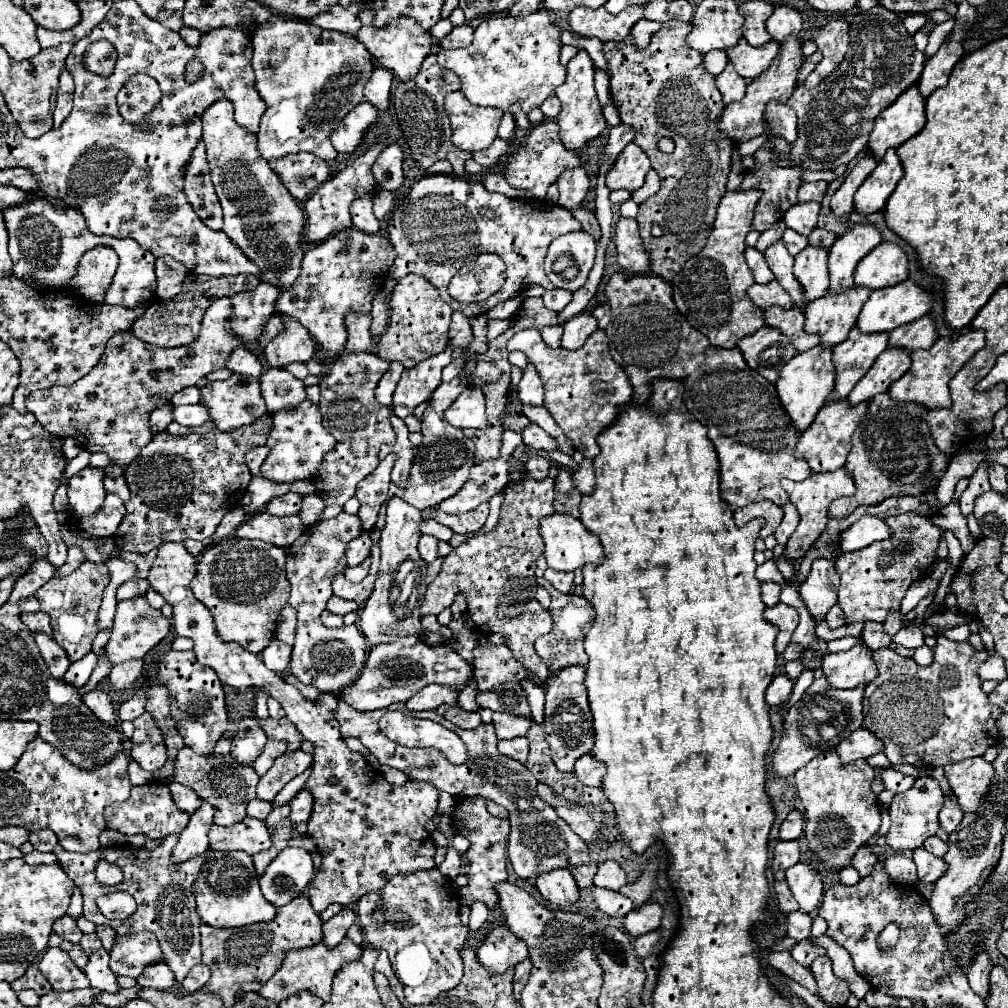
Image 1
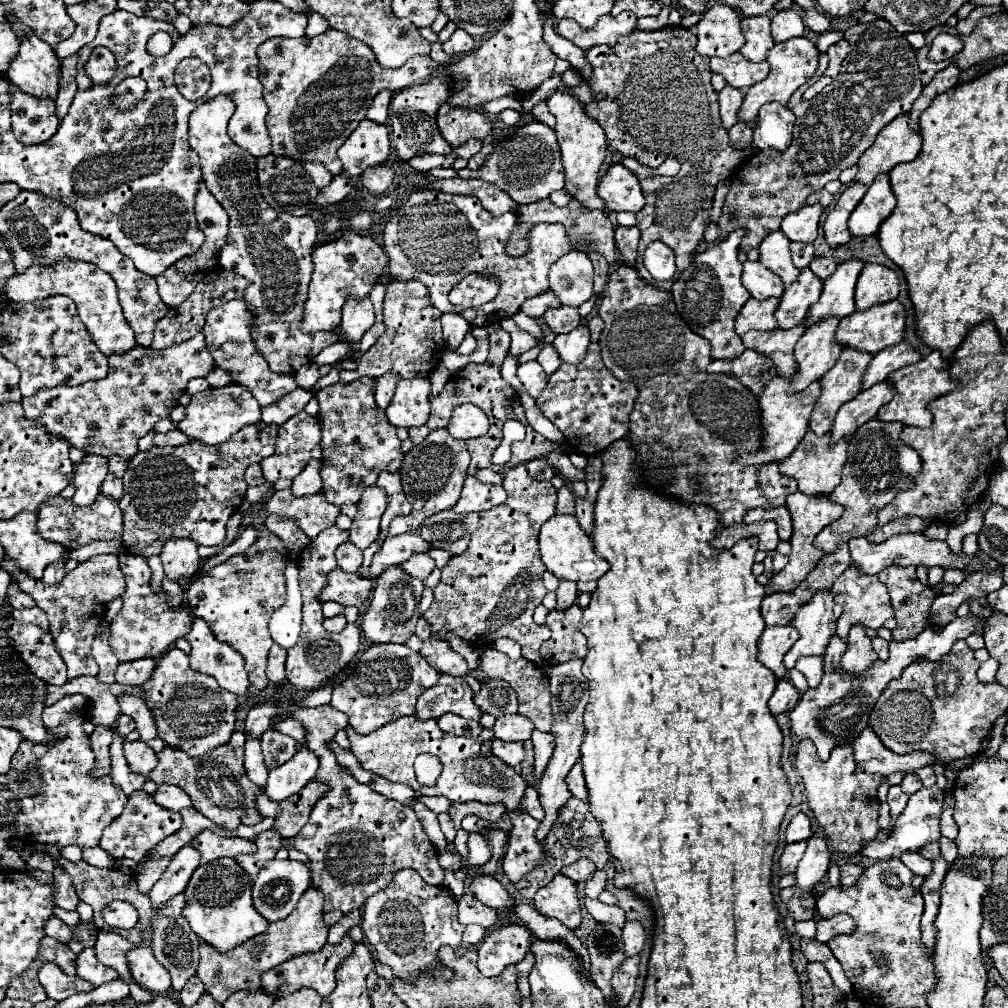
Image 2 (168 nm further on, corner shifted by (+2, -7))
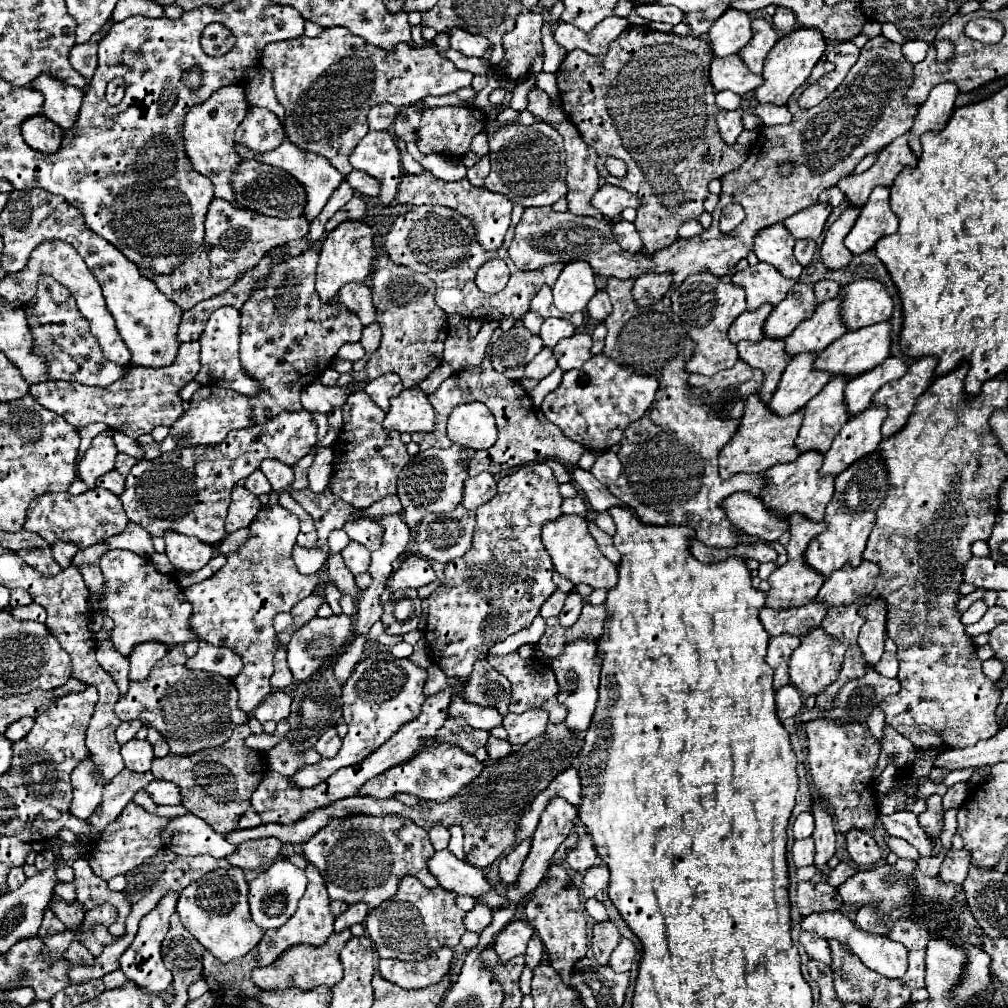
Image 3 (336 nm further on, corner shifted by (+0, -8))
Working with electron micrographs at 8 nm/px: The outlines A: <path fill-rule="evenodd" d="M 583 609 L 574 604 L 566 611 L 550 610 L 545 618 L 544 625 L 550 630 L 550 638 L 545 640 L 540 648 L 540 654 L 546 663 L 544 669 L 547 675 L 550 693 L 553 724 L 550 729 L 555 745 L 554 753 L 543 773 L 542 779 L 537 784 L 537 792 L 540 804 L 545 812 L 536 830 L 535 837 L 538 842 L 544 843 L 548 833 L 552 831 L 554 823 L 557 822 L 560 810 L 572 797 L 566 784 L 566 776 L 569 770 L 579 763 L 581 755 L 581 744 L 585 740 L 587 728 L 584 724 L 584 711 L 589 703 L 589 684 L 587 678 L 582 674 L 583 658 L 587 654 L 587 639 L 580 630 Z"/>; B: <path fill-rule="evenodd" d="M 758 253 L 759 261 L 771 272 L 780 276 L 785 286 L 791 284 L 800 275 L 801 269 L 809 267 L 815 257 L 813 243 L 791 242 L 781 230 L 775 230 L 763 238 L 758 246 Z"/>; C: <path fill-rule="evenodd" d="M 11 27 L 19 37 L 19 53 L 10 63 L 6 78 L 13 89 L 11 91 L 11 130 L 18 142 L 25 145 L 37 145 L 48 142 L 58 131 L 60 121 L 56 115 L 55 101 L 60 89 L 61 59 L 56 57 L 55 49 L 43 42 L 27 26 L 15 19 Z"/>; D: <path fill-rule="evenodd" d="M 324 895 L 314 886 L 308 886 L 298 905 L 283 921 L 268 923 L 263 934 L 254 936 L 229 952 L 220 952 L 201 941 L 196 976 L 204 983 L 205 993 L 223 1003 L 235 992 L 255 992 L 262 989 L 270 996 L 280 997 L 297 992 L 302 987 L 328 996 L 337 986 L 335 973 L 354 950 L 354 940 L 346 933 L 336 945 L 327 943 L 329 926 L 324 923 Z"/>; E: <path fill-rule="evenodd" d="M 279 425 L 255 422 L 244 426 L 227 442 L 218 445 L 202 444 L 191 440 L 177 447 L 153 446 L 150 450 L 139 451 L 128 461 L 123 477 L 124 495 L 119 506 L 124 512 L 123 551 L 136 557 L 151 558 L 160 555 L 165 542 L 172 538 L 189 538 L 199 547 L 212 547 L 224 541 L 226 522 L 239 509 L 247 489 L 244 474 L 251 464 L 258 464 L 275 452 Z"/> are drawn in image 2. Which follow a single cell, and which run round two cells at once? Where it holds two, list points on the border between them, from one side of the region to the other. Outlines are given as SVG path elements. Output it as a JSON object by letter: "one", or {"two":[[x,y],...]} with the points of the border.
{"A":{"two":[[582,659],[575,657],[546,666]]},"B":{"two":[[791,242],[789,244],[791,260],[800,269]]},"C":{"two":[[13,86],[15,85],[36,97],[48,98],[54,101]]},"D":{"two":[[327,943],[320,949],[295,955],[264,971],[259,976],[261,988]]},"E":"one"}

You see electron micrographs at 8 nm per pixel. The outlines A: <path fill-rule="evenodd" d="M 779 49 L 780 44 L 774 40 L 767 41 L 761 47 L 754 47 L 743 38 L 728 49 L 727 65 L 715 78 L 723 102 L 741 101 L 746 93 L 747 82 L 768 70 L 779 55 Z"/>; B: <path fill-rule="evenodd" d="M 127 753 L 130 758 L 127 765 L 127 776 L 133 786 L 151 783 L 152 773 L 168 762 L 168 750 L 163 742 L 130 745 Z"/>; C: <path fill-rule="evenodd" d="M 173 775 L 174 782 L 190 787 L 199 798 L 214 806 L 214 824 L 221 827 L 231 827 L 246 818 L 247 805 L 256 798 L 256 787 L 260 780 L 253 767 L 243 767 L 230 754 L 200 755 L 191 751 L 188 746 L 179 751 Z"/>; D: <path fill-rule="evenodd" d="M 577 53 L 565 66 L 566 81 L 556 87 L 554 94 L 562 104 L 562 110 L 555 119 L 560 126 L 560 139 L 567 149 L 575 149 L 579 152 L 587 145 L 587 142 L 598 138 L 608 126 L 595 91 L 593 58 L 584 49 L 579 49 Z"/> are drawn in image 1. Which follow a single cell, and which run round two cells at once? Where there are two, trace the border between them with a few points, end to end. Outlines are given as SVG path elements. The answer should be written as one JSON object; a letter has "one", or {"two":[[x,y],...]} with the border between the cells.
{"A":{"two":[[730,59],[733,68],[747,81]]},"B":{"two":[[130,759],[133,759],[143,769],[151,773]]},"C":"one","D":"one"}

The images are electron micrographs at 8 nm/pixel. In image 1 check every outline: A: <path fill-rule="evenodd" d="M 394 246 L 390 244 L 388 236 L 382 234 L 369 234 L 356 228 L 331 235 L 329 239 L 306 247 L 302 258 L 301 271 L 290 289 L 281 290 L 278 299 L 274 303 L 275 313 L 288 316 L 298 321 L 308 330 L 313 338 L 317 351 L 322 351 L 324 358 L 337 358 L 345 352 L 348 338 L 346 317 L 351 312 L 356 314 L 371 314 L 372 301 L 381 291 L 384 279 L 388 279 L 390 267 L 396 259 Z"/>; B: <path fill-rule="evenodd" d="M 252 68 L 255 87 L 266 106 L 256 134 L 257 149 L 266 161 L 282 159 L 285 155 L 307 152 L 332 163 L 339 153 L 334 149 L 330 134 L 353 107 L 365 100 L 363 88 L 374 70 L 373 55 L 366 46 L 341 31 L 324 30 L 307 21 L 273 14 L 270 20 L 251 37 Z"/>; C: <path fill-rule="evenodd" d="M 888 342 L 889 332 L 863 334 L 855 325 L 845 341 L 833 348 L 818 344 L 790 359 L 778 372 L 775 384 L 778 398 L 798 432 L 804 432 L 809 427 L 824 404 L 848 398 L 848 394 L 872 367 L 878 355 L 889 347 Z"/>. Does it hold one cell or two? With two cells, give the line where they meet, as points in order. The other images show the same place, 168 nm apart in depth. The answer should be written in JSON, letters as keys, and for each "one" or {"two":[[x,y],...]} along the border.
{"A":"one","B":"one","C":{"two":[[832,348],[835,379],[833,388],[827,396],[827,401]]}}

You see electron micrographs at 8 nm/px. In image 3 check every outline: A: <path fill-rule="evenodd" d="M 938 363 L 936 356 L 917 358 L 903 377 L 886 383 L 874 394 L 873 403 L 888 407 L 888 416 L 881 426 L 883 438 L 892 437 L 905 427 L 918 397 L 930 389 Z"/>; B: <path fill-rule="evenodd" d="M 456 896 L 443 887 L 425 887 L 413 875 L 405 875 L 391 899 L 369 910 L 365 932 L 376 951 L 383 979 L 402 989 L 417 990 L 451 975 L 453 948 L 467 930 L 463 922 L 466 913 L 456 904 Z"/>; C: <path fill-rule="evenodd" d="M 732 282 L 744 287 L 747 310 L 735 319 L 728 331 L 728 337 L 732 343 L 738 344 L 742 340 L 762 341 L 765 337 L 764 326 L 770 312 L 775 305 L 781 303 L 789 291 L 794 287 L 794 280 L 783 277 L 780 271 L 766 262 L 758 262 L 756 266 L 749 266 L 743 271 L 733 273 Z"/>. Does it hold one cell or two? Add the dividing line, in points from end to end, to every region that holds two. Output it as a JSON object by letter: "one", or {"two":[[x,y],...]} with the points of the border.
{"A":"one","B":{"two":[[452,948],[442,946],[416,961],[406,962],[392,957],[378,959]]},"C":{"two":[[774,305],[766,302],[754,310],[747,310]]}}

